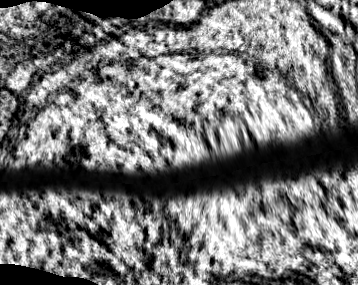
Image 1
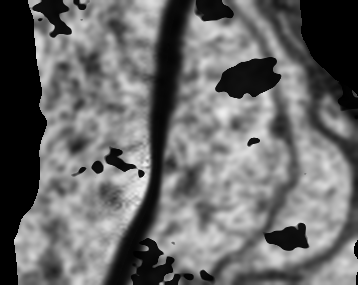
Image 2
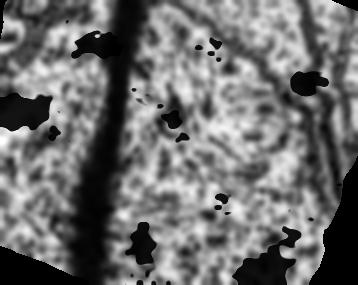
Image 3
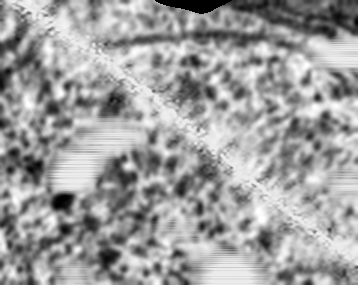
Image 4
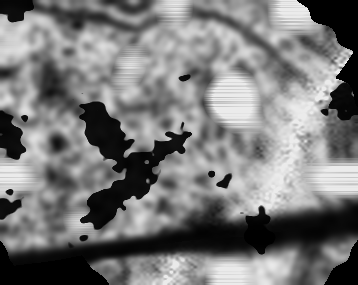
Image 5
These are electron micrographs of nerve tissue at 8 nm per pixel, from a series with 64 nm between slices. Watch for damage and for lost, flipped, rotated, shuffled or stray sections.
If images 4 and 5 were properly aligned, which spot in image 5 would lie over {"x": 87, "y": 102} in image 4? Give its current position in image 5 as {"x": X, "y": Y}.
{"x": 144, "y": 88}

